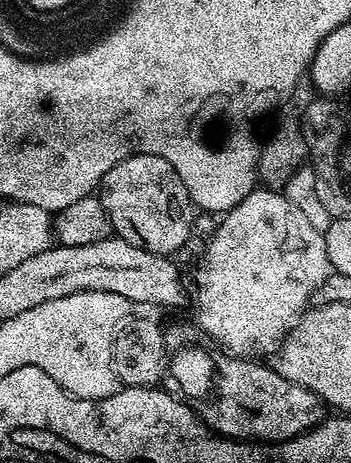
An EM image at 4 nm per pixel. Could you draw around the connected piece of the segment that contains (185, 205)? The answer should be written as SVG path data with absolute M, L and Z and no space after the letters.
M130 155L108 169L100 184L100 200L111 232L117 238L128 241L128 245L170 257L190 239L196 208L190 202L184 181L180 181L176 169L164 161L164 157Z

